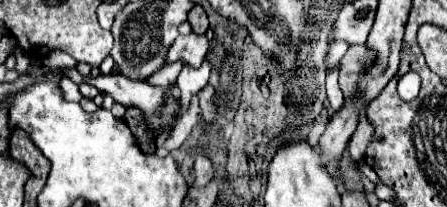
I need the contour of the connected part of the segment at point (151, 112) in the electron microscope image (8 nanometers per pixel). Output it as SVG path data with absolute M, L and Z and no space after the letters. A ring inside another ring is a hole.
M61 70L65 76L69 76L73 82L87 82L93 84L99 92L111 94L115 102L123 106L137 106L141 108L143 116L147 118L149 126L157 130L157 112L161 112L161 96L165 96L165 88L149 86L141 80L131 80L127 76L115 74L115 76L81 76L77 70Z

